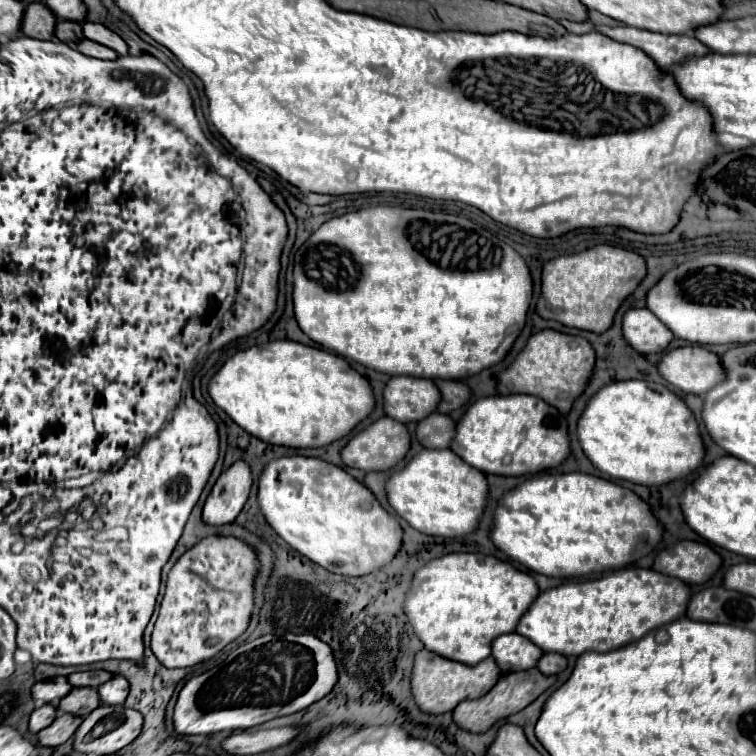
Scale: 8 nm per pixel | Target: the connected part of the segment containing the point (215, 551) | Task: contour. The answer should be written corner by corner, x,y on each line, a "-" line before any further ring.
207,537
173,565
159,617
151,635
151,651
165,667
191,667
211,659
227,643
237,639
253,611
255,553
231,537

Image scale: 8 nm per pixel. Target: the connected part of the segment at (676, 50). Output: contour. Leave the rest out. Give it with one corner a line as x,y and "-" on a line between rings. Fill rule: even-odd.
597,25
595,31
611,37
619,43
627,43
627,45
633,45
633,47
645,51
659,67
673,65
687,55
709,53
709,49
705,49
703,43
699,45
699,41
695,41
693,35
665,35
665,33
655,33
655,31
627,27
627,25
619,25
619,27

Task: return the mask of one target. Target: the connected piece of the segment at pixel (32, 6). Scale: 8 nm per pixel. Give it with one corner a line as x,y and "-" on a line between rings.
27,3
21,19
21,33
33,39
53,39
55,15
43,3

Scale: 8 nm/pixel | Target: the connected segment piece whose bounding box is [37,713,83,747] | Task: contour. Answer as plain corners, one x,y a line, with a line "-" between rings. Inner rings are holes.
59,713
57,719
47,729
41,729
37,733
37,739
43,747
57,747
75,733
75,729
81,725
81,721
83,721
81,717
73,717
69,713

